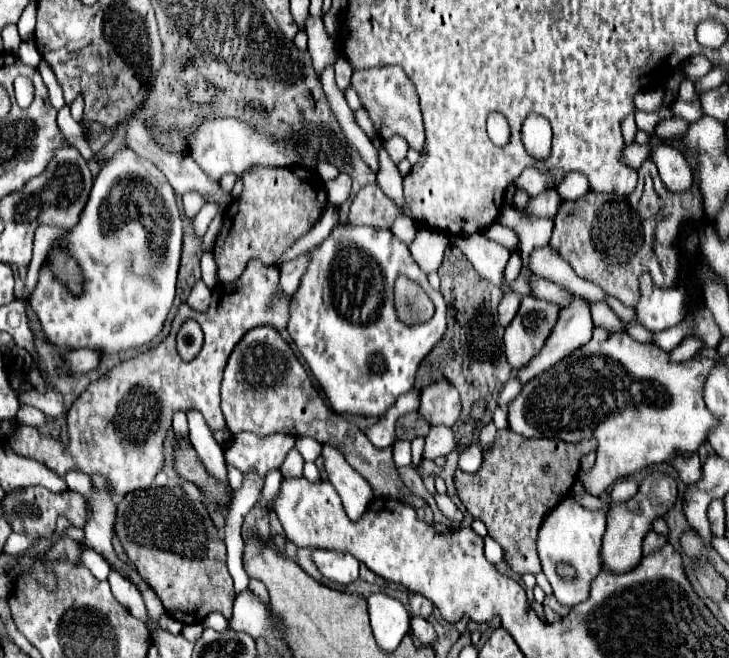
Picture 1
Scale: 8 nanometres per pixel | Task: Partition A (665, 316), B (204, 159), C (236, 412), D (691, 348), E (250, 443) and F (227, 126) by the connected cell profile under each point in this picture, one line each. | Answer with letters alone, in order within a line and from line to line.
A
B F
C
D
E

